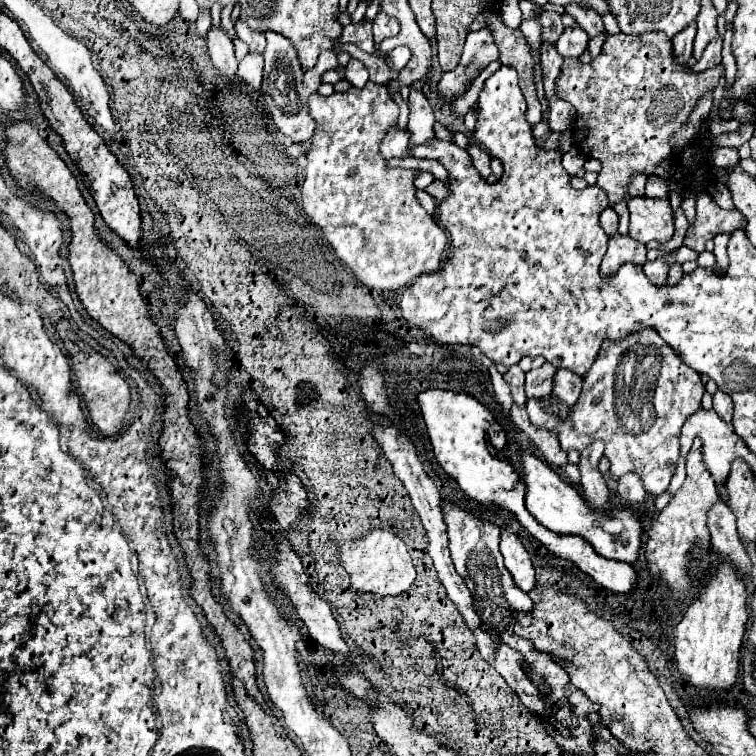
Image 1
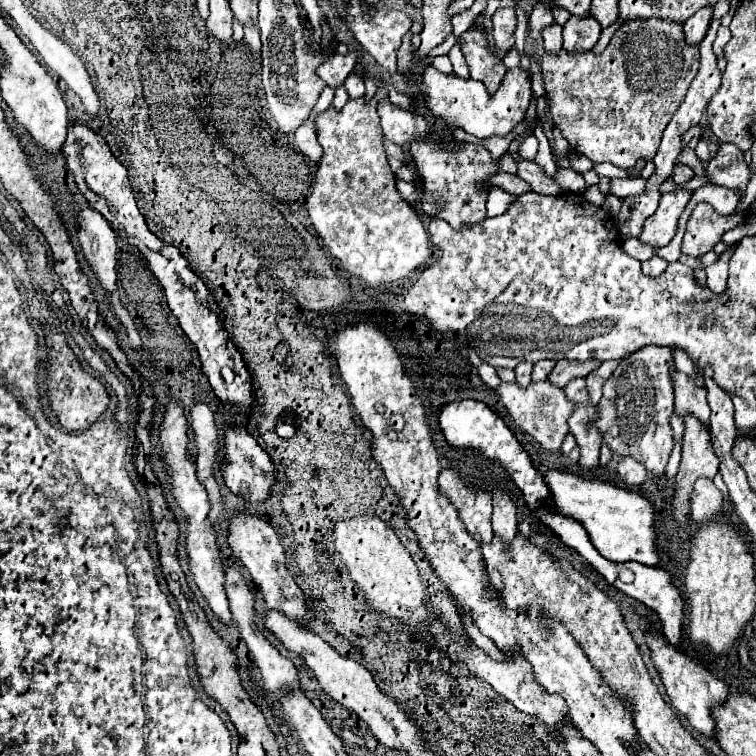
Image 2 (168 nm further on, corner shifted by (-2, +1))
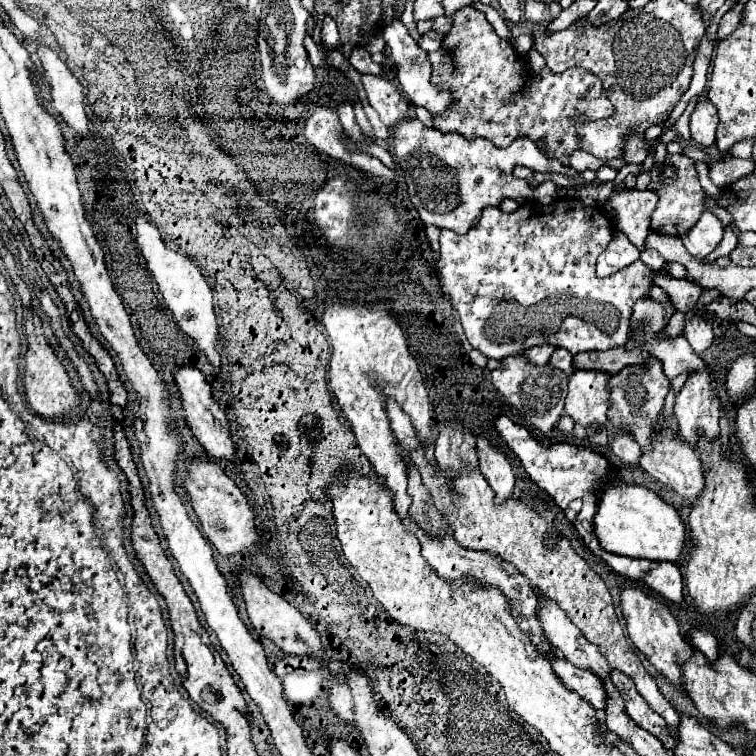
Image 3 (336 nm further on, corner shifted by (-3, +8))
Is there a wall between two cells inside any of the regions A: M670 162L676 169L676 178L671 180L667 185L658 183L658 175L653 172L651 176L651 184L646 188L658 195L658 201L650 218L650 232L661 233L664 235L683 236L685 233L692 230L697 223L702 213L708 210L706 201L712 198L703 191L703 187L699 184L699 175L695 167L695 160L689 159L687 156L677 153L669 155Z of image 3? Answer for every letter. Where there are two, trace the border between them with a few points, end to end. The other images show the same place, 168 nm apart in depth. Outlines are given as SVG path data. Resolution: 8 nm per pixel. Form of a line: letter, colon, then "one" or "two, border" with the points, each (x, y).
A: one

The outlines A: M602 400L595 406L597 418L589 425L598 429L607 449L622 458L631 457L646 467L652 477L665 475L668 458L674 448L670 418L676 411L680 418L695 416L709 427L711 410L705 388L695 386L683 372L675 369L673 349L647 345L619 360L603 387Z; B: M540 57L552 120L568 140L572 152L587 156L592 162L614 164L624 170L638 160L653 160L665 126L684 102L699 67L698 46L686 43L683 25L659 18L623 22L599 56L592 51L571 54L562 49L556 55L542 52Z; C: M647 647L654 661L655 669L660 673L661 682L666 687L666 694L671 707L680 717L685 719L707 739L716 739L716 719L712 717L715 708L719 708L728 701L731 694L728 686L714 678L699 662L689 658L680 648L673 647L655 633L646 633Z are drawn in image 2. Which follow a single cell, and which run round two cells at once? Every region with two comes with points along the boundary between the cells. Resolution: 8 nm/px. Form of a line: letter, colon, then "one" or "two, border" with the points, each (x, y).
A: two, border (676, 370), (671, 375), (674, 387), (675, 410)
B: one
C: one

